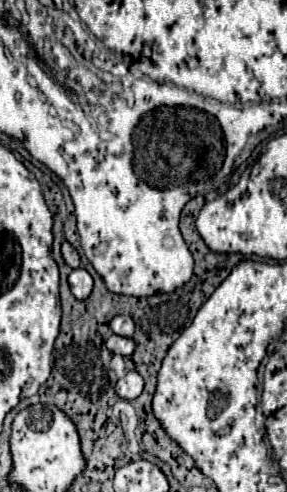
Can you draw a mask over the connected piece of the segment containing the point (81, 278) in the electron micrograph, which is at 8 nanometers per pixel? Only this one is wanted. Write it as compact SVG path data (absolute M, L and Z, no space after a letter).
M73 269L69 275L69 287L77 299L87 299L93 289L93 279L85 269Z

